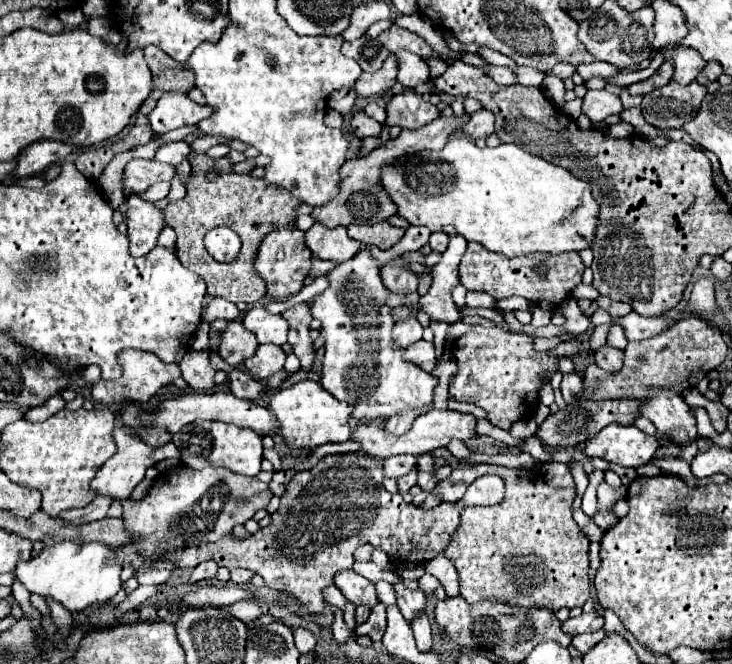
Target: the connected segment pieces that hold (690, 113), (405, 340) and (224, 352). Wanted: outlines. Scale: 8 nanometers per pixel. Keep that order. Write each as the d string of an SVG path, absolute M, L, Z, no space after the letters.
M670 81L668 85L644 95L640 109L646 123L654 127L682 127L696 115L704 95L706 87L696 81L688 85Z
M408 317L408 319L398 321L398 323L394 325L392 337L394 337L394 341L396 341L398 345L408 347L408 345L412 345L412 343L416 343L416 341L422 339L422 331L424 331L424 329L422 329L422 325L418 323L418 319L416 319L416 317Z
M228 321L226 329L220 335L218 355L230 365L242 365L246 359L250 359L258 349L258 341L252 331L248 331L242 321Z

